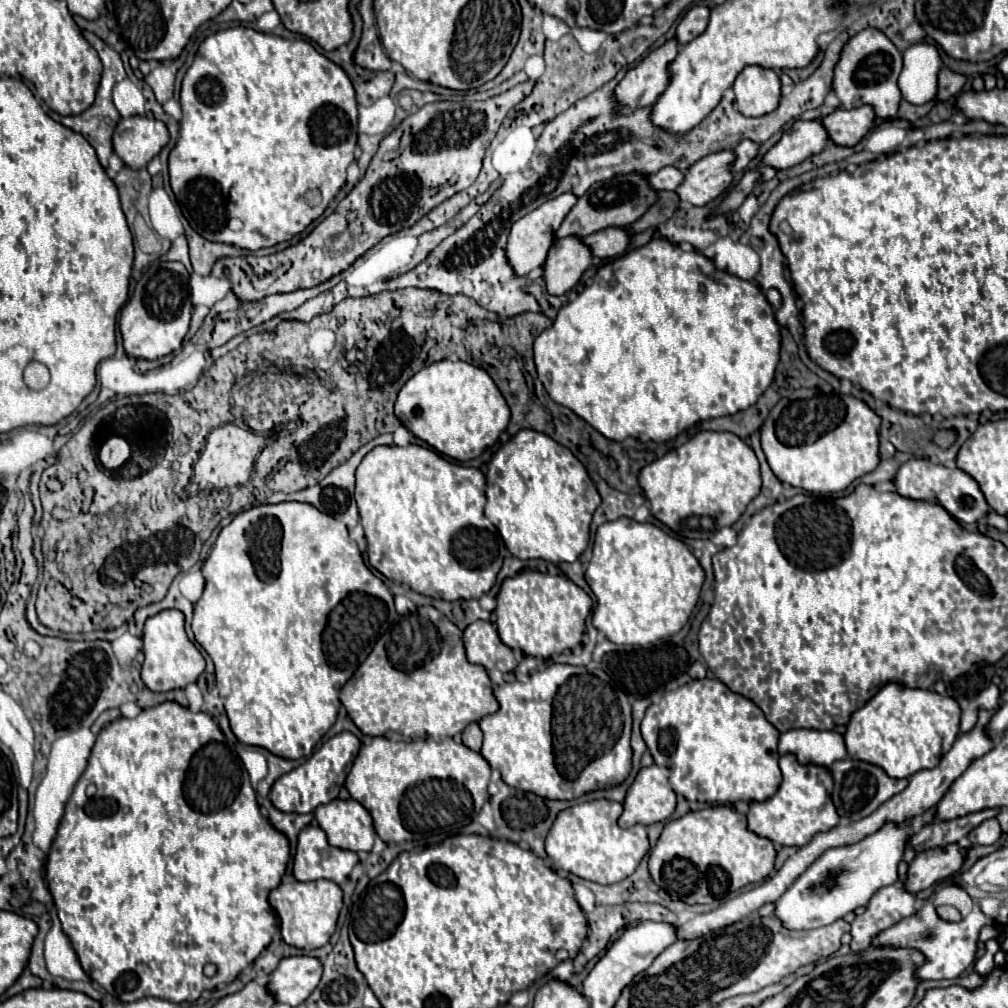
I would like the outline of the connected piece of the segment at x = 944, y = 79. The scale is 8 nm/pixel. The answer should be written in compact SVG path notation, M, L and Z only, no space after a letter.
M943 67L941 73L939 73L939 93L937 93L937 97L941 101L955 97L963 89L965 81L967 81L967 75L955 73L949 67Z

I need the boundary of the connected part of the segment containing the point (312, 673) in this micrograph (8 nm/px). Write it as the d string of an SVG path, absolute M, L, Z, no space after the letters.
M277 503L277 505L257 505L249 511L239 513L229 525L225 525L211 547L211 553L201 567L205 577L205 591L201 599L195 603L195 613L191 621L191 629L195 635L195 641L207 651L207 655L215 663L215 677L217 677L217 689L225 703L225 711L231 723L231 731L235 737L245 745L255 745L271 751L273 755L279 755L283 759L303 759L309 757L315 749L315 745L321 741L321 737L331 729L331 725L337 719L339 711L339 691L347 683L347 679L355 673L359 667L359 657L367 657L371 647L377 643L379 635L393 623L397 617L393 607L393 595L389 593L387 585L375 577L363 563L363 557L359 559L359 547L349 537L347 527L331 519L331 515L321 513L317 507L309 503Z

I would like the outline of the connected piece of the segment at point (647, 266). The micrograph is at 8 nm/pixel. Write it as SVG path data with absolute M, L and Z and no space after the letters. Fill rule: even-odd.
M655 239L639 249L629 251L629 255L621 255L611 261L613 265L605 265L603 271L597 273L597 279L591 287L587 287L579 297L567 305L563 305L549 329L545 329L535 339L535 365L539 371L539 381L545 385L547 393L553 401L559 405L571 409L581 419L585 419L591 427L595 427L601 435L613 441L623 441L627 437L639 439L639 441L669 441L681 431L685 431L689 425L709 419L709 417L727 417L735 415L737 411L749 409L761 393L771 385L775 367L779 361L779 327L775 321L775 311L765 299L763 291L753 283L739 279L735 275L729 275L725 271L719 271L711 259L697 251L683 251L681 247L669 243L667 239ZM611 267L621 267L615 275L609 271Z

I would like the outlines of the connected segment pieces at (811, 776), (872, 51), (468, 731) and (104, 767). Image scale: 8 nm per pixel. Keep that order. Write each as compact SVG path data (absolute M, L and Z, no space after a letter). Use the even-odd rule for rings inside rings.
M793 753L781 755L779 765L781 765L781 773L783 773L783 783L771 799L761 801L761 803L751 801L749 813L747 813L749 831L753 831L759 837L765 837L777 845L803 847L811 841L813 835L831 831L839 823L839 815L837 815L835 805L829 795L833 779L831 779L831 773L827 767L801 765Z
M865 29L855 35L835 67L835 83L833 89L841 99L843 109L853 109L861 105L873 105L877 117L895 117L901 103L901 91L897 85L897 77L903 65L903 57L899 49L877 29Z
M471 723L465 727L463 731L463 745L469 747L471 751L479 751L481 749L481 741L483 741L483 733L479 729L477 723Z
M175 701L161 703L157 707L143 709L133 719L115 719L97 735L95 747L89 757L89 765L83 771L81 779L75 785L71 799L65 805L65 815L59 823L57 837L51 845L45 865L45 883L53 897L63 933L69 937L77 959L83 971L101 987L117 997L123 1003L131 1003L143 997L167 999L173 1003L197 1001L205 989L213 989L219 983L231 983L255 957L271 943L273 933L277 931L277 917L273 907L269 905L269 893L279 885L289 859L289 843L275 831L269 821L265 821L259 813L259 805L255 801L255 791L249 783L249 775L241 763L241 759L229 749L225 735L219 725L207 713L191 713ZM87 785L95 785L97 793L93 799L85 795ZM205 963L213 963L217 967L215 977L205 977Z

